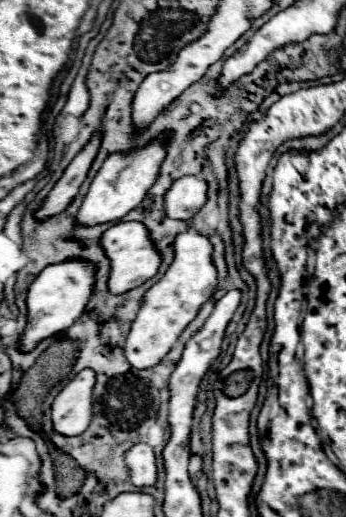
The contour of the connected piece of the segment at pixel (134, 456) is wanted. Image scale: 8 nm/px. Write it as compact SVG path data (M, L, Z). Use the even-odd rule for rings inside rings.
M135 443L125 453L125 465L131 475L131 483L135 487L147 487L155 485L157 481L157 467L155 467L155 455L153 449L145 443Z

